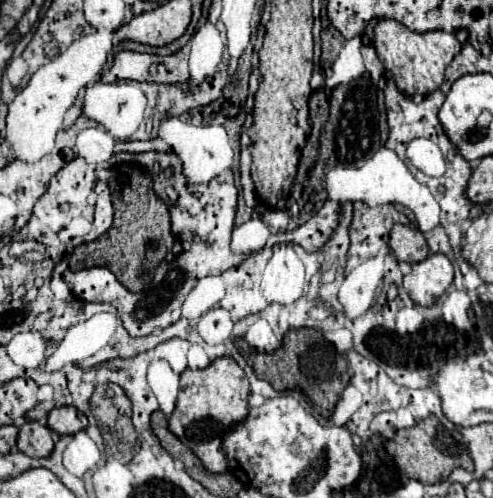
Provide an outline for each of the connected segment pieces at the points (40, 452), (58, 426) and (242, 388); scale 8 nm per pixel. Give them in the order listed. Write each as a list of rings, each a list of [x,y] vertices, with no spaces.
[[[26,421],[18,433],[18,449],[30,457],[48,457],[54,449],[50,429],[38,421]]]
[[[56,407],[48,415],[48,427],[52,431],[56,431],[58,435],[78,433],[78,431],[86,429],[86,425],[88,425],[86,415],[80,413],[80,419],[78,419],[78,409],[76,407]]]
[[[232,357],[214,359],[210,363],[210,367],[206,367],[206,369],[196,369],[196,371],[194,369],[186,369],[180,375],[180,395],[178,395],[178,401],[176,401],[176,409],[174,409],[172,417],[168,419],[170,431],[188,449],[192,449],[192,453],[204,463],[204,467],[210,473],[224,473],[228,469],[226,455],[224,455],[224,449],[222,449],[222,439],[228,435],[228,431],[236,423],[242,423],[242,419],[246,419],[246,415],[248,415],[248,393],[250,393],[250,387],[248,387],[246,373],[240,369],[240,365]]]

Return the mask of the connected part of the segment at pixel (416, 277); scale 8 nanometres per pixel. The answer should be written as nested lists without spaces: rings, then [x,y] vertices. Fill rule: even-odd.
[[[432,253],[428,259],[414,263],[412,273],[404,277],[404,289],[416,305],[430,307],[452,285],[454,269],[446,255]]]

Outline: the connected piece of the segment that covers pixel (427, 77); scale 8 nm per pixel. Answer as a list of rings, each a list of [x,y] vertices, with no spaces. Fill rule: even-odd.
[[[382,19],[374,27],[374,49],[382,65],[392,73],[396,87],[404,95],[426,95],[434,93],[444,81],[444,69],[460,53],[462,45],[452,33],[430,31],[430,33],[412,33],[394,19]]]

